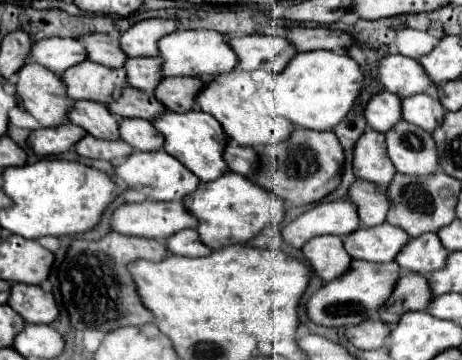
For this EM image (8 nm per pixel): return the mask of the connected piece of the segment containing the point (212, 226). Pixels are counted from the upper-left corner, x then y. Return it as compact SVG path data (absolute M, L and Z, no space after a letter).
M224 172L220 178L212 182L200 182L200 186L182 198L186 210L196 216L198 226L196 232L200 242L218 250L230 244L244 244L256 232L260 232L270 222L280 222L284 216L282 200L274 194L268 194L264 188L252 184L248 178L236 172Z

